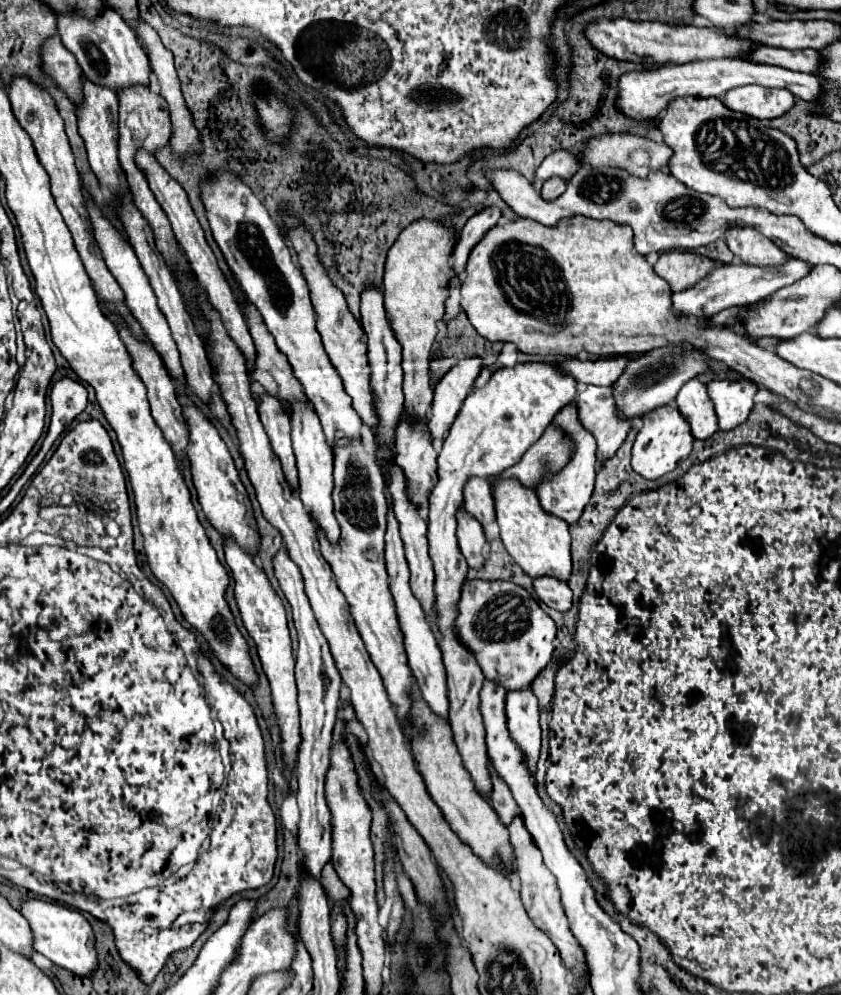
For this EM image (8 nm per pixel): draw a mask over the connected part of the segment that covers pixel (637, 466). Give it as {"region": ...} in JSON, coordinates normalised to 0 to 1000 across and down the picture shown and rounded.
{"region":[[[799,407],[782,409],[763,419],[766,427],[761,435],[756,437],[754,449],[751,449],[751,471],[766,479],[766,481],[782,481],[797,473],[804,471],[809,463],[813,463],[820,457],[825,439],[820,437],[820,429],[816,421],[809,417],[809,413]]]}

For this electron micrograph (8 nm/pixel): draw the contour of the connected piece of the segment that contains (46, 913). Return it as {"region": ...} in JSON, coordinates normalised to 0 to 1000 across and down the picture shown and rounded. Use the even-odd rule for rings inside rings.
{"region":[[[33,902],[26,906],[24,918],[29,924],[33,924],[38,934],[38,952],[57,962],[64,970],[76,972],[90,980],[109,982],[109,976],[114,974],[114,954],[112,954],[112,938],[107,928],[100,924],[98,918],[74,912],[71,908],[57,908],[43,902]]]}

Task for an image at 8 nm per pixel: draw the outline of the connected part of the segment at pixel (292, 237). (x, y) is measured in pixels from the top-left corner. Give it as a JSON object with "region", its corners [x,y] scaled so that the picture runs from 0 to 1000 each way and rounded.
{"region":[[[338,220],[338,228],[342,232],[340,242],[347,246],[352,258],[354,258],[359,276],[369,288],[369,301],[376,311],[378,335],[383,339],[388,357],[392,359],[395,367],[400,369],[402,377],[409,383],[411,395],[419,399],[419,409],[426,413],[430,425],[442,433],[442,429],[447,429],[447,417],[442,417],[442,389],[438,389],[438,377],[442,377],[442,375],[438,373],[438,351],[433,345],[433,331],[430,331],[428,323],[416,315],[407,292],[397,288],[397,284],[395,284],[395,280],[390,280],[390,274],[385,272],[385,268],[380,268],[380,260],[376,256],[376,246],[371,244],[371,236],[366,236],[366,232],[357,232],[357,228],[352,228],[352,222],[354,220]]]}

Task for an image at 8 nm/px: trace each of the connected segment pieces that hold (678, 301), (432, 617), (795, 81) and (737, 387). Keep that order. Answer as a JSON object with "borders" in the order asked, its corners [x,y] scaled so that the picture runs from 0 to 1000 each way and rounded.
{"borders":[[[[937,258],[937,262],[930,264],[927,268],[899,268],[899,266],[887,266],[882,262],[870,264],[866,268],[849,270],[847,274],[842,274],[842,280],[835,280],[832,284],[828,284],[828,288],[801,294],[799,296],[801,311],[806,315],[820,315],[820,317],[830,317],[830,319],[844,319],[844,317],[849,319],[859,311],[899,305],[899,303],[918,296],[920,292],[951,282],[963,272],[966,272],[963,264],[956,264],[956,262],[942,260],[942,258]]],[[[466,463],[466,489],[461,489],[464,493],[464,502],[466,502],[466,512],[468,512],[468,518],[473,522],[473,528],[476,528],[476,540],[478,540],[478,546],[480,546],[480,554],[483,554],[483,564],[488,568],[488,590],[490,590],[490,596],[495,598],[495,602],[502,606],[502,612],[507,616],[507,622],[511,626],[518,626],[518,616],[516,616],[516,572],[514,572],[514,564],[511,564],[511,558],[509,558],[509,542],[507,542],[507,524],[504,520],[499,518],[497,510],[488,504],[485,499],[485,493],[480,489],[480,475],[476,473],[476,469],[468,467]]],[[[842,59],[842,61],[820,61],[813,65],[794,63],[785,65],[780,69],[766,69],[766,71],[749,71],[742,73],[735,81],[735,97],[732,97],[732,110],[740,116],[747,116],[756,122],[773,122],[790,116],[794,102],[813,95],[823,97],[856,97],[861,91],[868,91],[880,85],[906,85],[906,87],[932,87],[944,97],[951,97],[956,102],[970,102],[977,93],[975,79],[966,73],[946,73],[932,67],[920,65],[904,65],[887,59]]],[[[849,381],[842,385],[842,399],[849,405],[854,431],[866,433],[885,425],[897,407],[899,389],[885,381]]]]}

